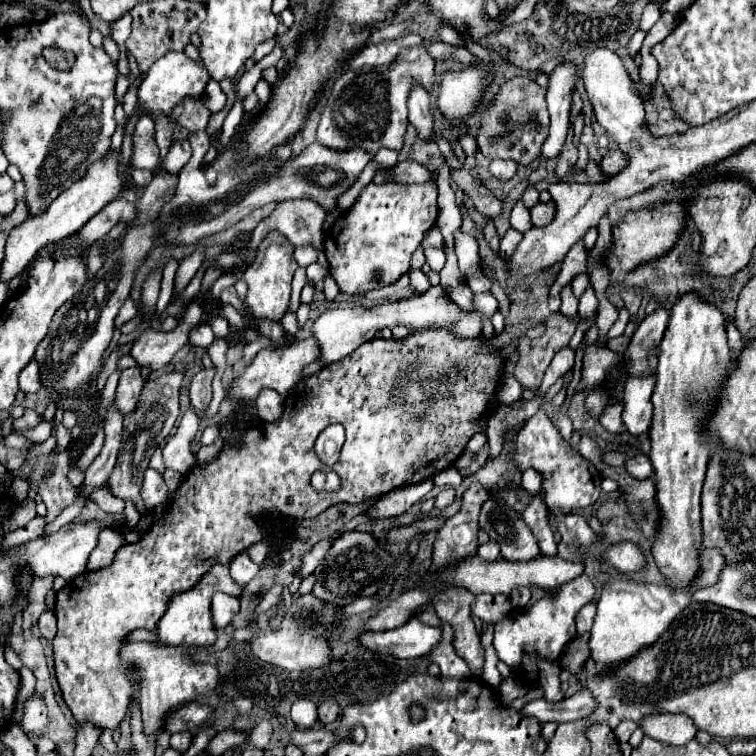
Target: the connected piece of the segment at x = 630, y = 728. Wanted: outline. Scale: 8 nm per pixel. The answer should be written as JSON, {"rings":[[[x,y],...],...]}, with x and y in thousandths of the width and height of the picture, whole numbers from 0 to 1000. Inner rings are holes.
{"rings":[[[823,954],[823,956],[812,964],[812,970],[815,970],[815,975],[817,975],[820,980],[831,980],[841,962],[844,962],[844,956],[839,956],[839,954]]]}

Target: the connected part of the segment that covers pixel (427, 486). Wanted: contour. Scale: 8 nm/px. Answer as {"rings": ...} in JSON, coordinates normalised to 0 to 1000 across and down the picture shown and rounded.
{"rings":[[[563,634],[553,642],[545,644],[532,644],[526,649],[516,649],[513,655],[508,655],[500,665],[495,665],[487,673],[487,684],[492,689],[505,689],[505,687],[516,687],[516,684],[526,684],[532,679],[537,679],[550,663],[556,663],[569,647],[574,644],[571,634]]]}

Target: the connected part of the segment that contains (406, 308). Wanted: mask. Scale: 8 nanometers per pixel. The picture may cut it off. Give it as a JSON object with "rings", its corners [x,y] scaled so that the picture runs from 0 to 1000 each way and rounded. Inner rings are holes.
{"rings":[[[571,369],[569,382],[563,388],[558,388],[556,393],[542,393],[542,396],[532,396],[524,401],[511,398],[511,401],[497,403],[497,406],[434,409],[413,430],[413,446],[423,459],[421,478],[429,483],[452,478],[458,470],[471,464],[481,451],[500,446],[500,440],[508,433],[521,433],[526,427],[534,427],[540,433],[540,438],[558,438],[566,433],[590,433],[590,435],[601,438],[603,443],[630,446],[638,440],[638,425],[648,422],[656,414],[659,401],[656,401],[651,388],[632,388],[627,393],[627,403],[630,403],[630,411],[624,411],[624,414],[611,411],[601,398],[595,398],[595,393],[587,388],[582,374],[577,369]]]}

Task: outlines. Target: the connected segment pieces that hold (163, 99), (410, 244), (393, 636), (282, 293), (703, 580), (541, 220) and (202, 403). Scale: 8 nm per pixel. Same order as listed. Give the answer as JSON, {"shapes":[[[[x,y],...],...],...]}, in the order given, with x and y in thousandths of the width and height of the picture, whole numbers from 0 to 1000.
{"shapes":[[[[225,67],[214,78],[209,78],[198,89],[198,94],[190,99],[190,104],[185,110],[185,120],[183,120],[183,144],[201,157],[206,157],[209,152],[225,155],[230,142],[238,139],[246,128],[265,131],[270,126],[275,107],[278,107],[278,97],[272,94],[272,89],[267,89],[257,78],[249,78],[238,67]]],[[[487,242],[471,261],[471,269],[450,282],[437,303],[429,306],[429,337],[437,351],[437,364],[450,385],[460,390],[481,390],[519,377],[540,361],[545,335],[579,290],[577,263],[577,242]]],[[[542,816],[532,829],[505,837],[479,837],[474,848],[487,861],[500,861],[524,872],[548,872],[571,861],[582,848],[582,832],[561,827],[553,816]]],[[[360,306],[357,311],[352,311],[349,321],[341,328],[339,340],[333,351],[321,360],[321,368],[328,374],[328,406],[333,411],[336,419],[352,419],[357,425],[370,425],[376,419],[376,414],[381,411],[381,398],[384,398],[384,377],[386,377],[386,366],[389,358],[394,356],[394,348],[389,345],[389,327],[376,316],[376,311],[370,311],[368,306]]],[[[929,726],[926,739],[929,739],[929,755],[926,755],[926,761],[923,761],[923,766],[913,782],[950,771],[952,758],[960,750],[960,737],[950,726],[934,726],[934,729]]],[[[725,266],[725,269],[709,269],[701,279],[701,287],[704,287],[704,298],[706,300],[722,300],[730,295],[735,284],[735,269],[733,266]]],[[[267,488],[251,509],[251,533],[257,541],[270,544],[280,528],[280,501],[286,488]]]]}

